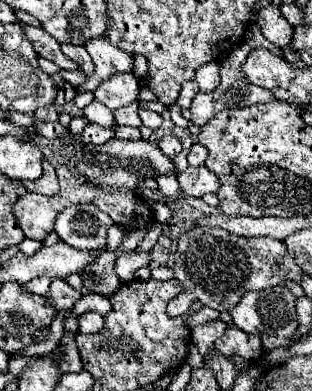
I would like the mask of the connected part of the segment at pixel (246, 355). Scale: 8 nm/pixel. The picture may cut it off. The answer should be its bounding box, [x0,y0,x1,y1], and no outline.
[214,326,262,362]

